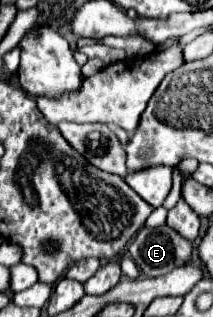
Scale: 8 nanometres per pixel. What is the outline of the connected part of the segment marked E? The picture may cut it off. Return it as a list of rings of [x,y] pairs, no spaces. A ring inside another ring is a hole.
[[[168,224],[158,228],[144,226],[128,248],[132,260],[146,276],[162,276],[184,266],[192,254],[192,242]]]

